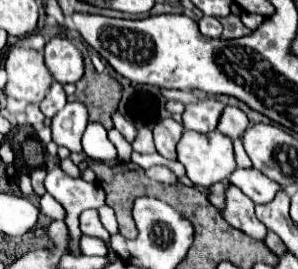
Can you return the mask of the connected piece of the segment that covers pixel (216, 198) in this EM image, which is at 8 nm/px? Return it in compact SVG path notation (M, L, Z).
M223 181L216 183L212 185L209 188L206 187L201 187L200 185L194 185L194 189L196 189L199 192L205 192L209 191L210 197L209 200L210 202L220 211L222 212L224 207L225 207L225 190L227 185L231 185L229 181Z

